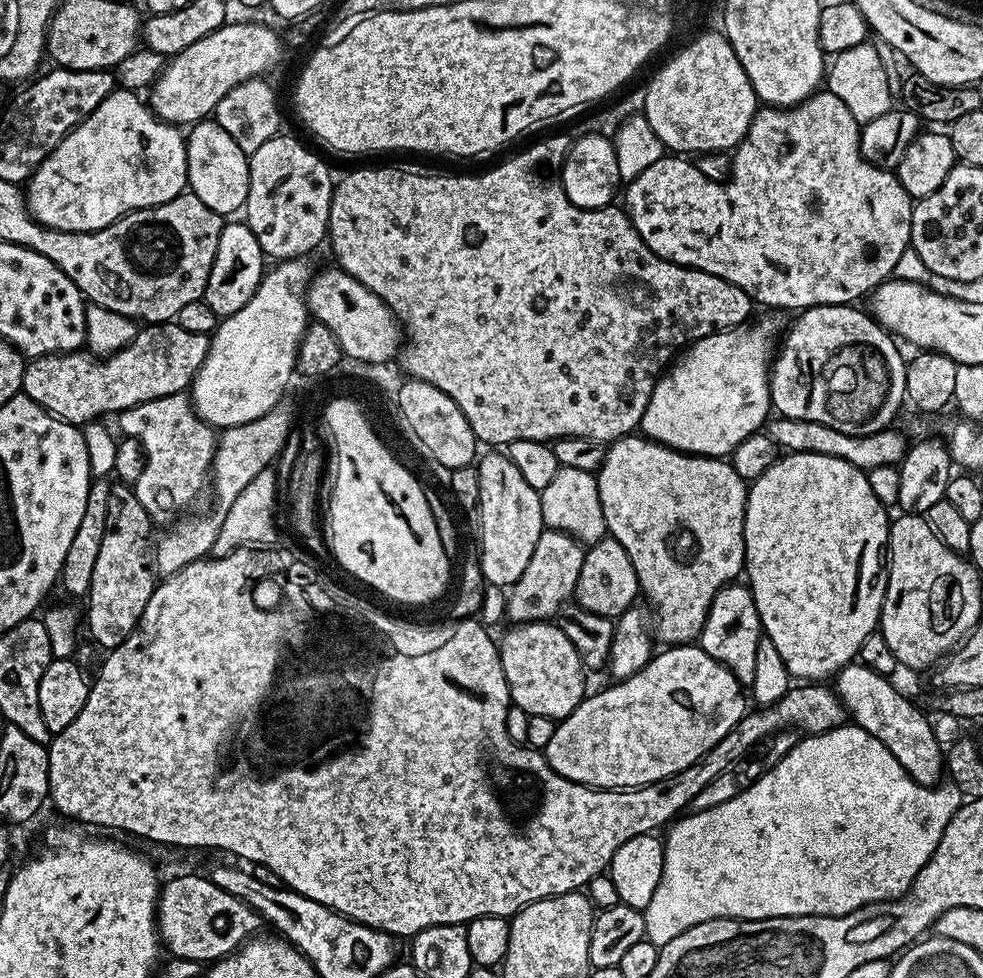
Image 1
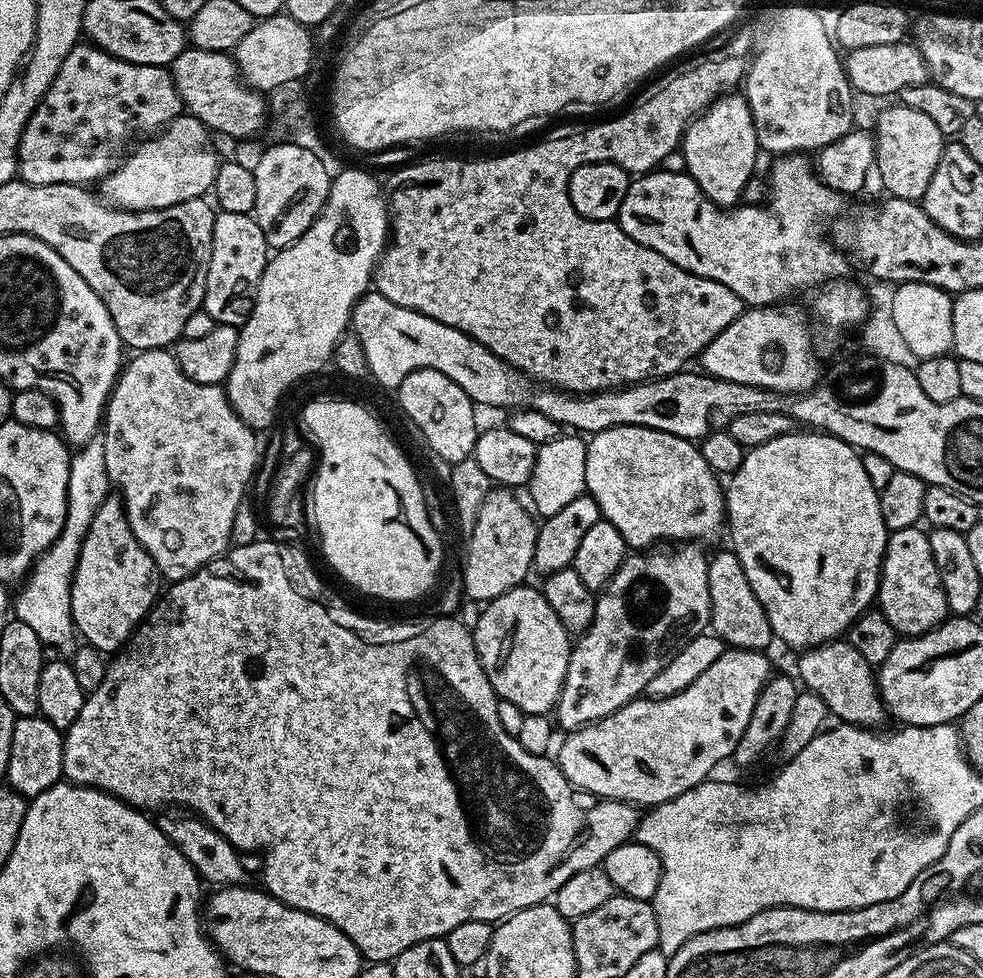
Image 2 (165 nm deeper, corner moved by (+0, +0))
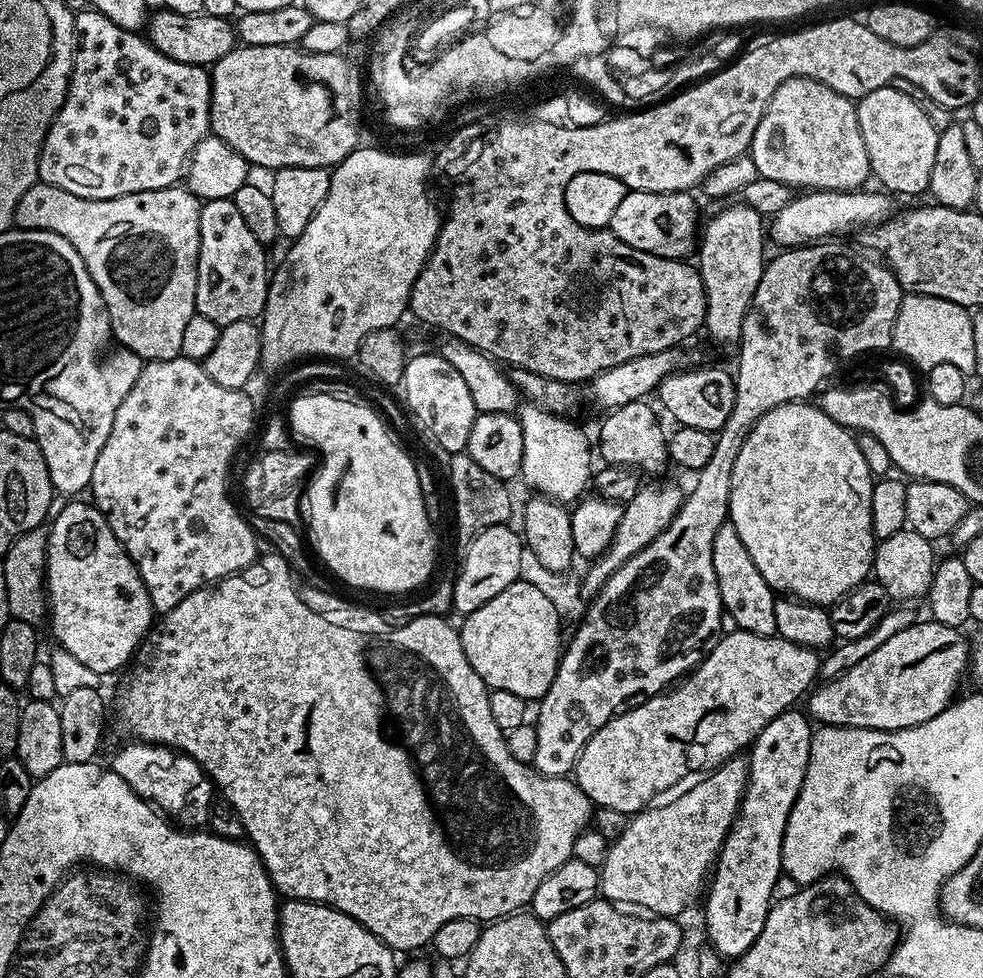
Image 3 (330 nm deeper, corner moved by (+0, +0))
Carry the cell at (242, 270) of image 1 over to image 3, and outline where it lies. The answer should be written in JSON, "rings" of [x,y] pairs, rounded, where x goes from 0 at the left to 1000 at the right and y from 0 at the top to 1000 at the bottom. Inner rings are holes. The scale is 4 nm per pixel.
{"rings":[[[234,202],[207,206],[203,211],[200,320],[225,333],[268,324],[275,289],[275,273],[269,258],[270,251],[258,243],[254,231],[250,231],[246,219],[242,219],[242,211],[238,211]]]}

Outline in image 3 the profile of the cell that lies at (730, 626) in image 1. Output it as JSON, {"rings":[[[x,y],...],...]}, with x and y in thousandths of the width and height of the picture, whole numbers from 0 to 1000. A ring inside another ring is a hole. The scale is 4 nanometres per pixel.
{"rings":[[[738,534],[726,546],[726,587],[730,591],[730,603],[737,617],[740,633],[746,634],[748,641],[754,646],[789,649],[787,636],[787,620],[791,609],[785,600],[771,587],[771,579],[767,579],[767,571],[763,571],[759,558],[755,558],[755,550],[751,550],[751,542],[743,534]]]}

